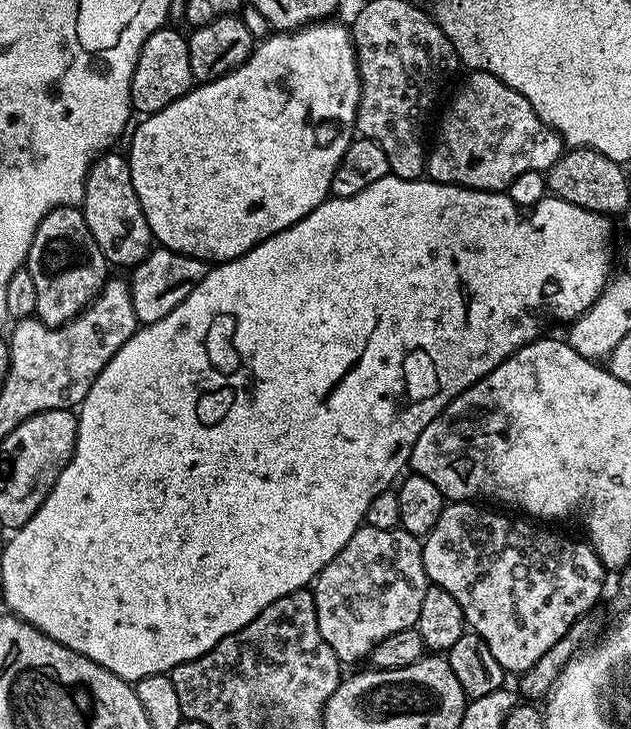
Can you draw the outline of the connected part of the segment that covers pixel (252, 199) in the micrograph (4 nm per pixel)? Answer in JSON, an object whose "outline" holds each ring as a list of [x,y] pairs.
{"outline":[[[329,18],[317,20],[315,24],[307,24],[305,28],[297,28],[291,32],[277,31],[269,34],[253,47],[248,60],[242,62],[234,71],[227,72],[217,80],[197,83],[185,96],[170,102],[170,106],[145,115],[141,119],[144,121],[136,129],[131,129],[132,141],[128,144],[126,159],[130,166],[130,178],[134,182],[134,194],[138,194],[138,202],[142,206],[142,214],[146,214],[153,241],[161,248],[169,248],[171,252],[218,265],[246,254],[266,238],[306,218],[310,210],[314,210],[323,200],[329,199],[334,170],[338,170],[338,162],[346,152],[346,146],[350,146],[354,138],[359,101],[360,67],[356,64],[356,47],[352,44],[352,33],[347,23],[339,24],[336,18]]]}

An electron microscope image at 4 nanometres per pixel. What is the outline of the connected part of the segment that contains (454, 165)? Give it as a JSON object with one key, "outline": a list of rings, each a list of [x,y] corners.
{"outline":[[[472,72],[469,77],[469,80],[461,86],[460,93],[449,102],[448,109],[445,110],[444,117],[440,120],[440,129],[436,132],[436,145],[433,148],[431,145],[426,156],[427,179],[437,180],[439,184],[457,184],[463,188],[477,188],[487,192],[504,192],[510,186],[510,182],[514,182],[514,178],[518,178],[518,174],[526,174],[527,172],[547,173],[548,168],[554,162],[558,162],[558,158],[566,151],[566,145],[560,133],[555,132],[546,122],[542,122],[542,118],[538,118],[538,114],[534,114],[534,106],[530,106],[530,102],[526,102],[526,98],[522,98],[522,94],[518,90],[506,86],[506,82],[494,78],[489,72]]]}

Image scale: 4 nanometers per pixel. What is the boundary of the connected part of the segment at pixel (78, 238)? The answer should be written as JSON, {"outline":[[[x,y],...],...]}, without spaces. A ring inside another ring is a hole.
{"outline":[[[76,206],[55,208],[46,213],[34,234],[26,267],[38,293],[35,319],[51,328],[70,322],[84,311],[110,279],[109,262],[102,250],[98,250],[98,242],[94,242],[94,234],[90,234],[90,226],[86,226],[83,211]]]}

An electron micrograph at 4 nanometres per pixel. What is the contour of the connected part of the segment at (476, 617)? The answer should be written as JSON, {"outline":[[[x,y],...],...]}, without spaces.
{"outline":[[[476,502],[445,503],[434,530],[423,537],[422,566],[429,581],[446,590],[446,594],[462,606],[465,625],[490,646],[490,654],[494,654],[498,666],[502,666],[505,673],[519,674],[530,670],[580,617],[589,615],[590,608],[604,592],[606,569],[587,539],[571,540],[531,519],[515,520],[478,505]]]}

